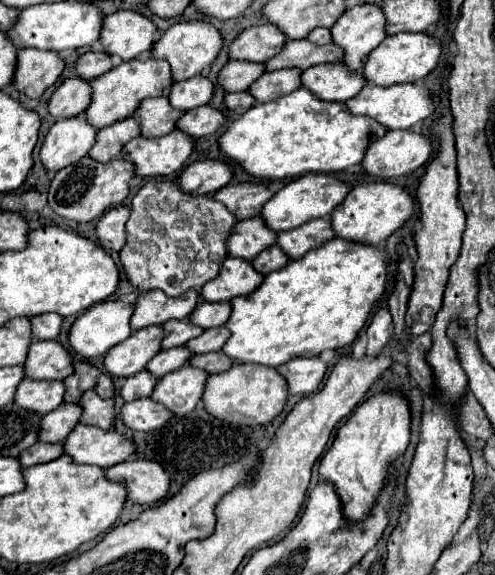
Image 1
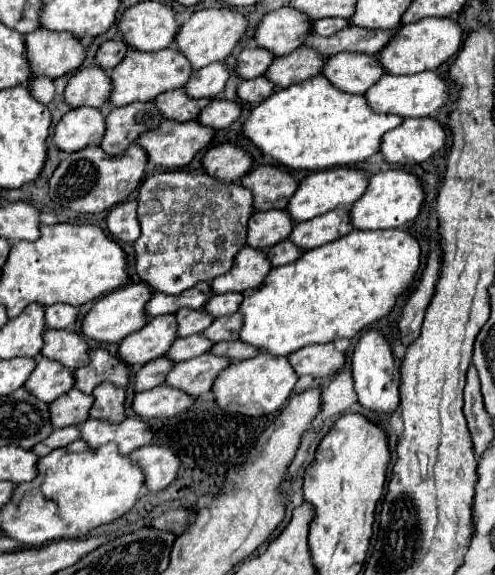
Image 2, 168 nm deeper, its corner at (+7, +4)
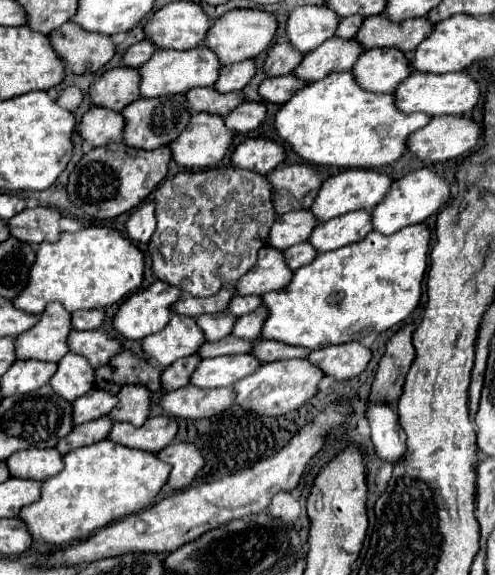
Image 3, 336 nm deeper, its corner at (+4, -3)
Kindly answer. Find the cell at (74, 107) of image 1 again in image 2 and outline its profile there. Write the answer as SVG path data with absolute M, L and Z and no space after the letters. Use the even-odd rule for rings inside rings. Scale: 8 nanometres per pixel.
M98 66L82 68L68 80L64 90L64 102L72 108L80 106L100 108L104 106L108 92L110 92L110 80L102 68Z

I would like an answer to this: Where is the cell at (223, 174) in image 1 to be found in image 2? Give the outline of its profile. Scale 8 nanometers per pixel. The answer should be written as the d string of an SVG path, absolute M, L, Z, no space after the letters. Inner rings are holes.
M220 144L210 148L202 158L202 168L208 176L214 176L224 182L240 180L252 166L250 154L234 144Z

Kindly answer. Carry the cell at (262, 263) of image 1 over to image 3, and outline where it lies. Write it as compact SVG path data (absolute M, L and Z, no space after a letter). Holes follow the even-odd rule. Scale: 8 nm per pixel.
M305 241L305 243L299 243L299 245L295 245L295 247L289 247L289 249L285 249L283 253L285 253L287 265L289 265L291 271L295 271L295 269L299 269L299 267L303 267L303 265L309 265L309 263L317 257L315 247L313 247L311 243L307 243L307 241Z

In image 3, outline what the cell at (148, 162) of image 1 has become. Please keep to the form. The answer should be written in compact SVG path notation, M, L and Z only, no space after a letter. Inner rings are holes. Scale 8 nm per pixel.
M197 113L191 117L191 123L175 139L171 147L173 161L189 169L205 169L217 165L231 147L235 131L225 127L221 115Z

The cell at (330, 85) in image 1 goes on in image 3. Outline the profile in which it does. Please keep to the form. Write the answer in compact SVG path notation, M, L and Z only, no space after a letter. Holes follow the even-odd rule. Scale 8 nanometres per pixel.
M395 47L367 49L353 67L361 87L377 93L393 93L407 75L413 73L409 57Z

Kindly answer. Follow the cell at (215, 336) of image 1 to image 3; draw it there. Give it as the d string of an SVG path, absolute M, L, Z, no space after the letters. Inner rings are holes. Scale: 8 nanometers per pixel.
M261 305L253 313L239 317L237 323L235 323L235 327L233 327L233 335L241 337L241 339L257 339L261 335L261 327L263 327L267 315L269 315L267 307Z

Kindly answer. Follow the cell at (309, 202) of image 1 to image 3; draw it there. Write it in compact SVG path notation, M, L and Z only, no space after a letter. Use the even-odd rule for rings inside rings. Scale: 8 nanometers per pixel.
M347 169L347 171L341 171L333 177L329 177L315 203L311 205L311 213L319 219L319 221L329 221L333 217L339 217L347 211L357 211L357 209L367 209L367 211L373 211L381 199L387 195L387 191L391 189L391 183L393 179L387 177L385 173L379 173L379 171L367 171L367 169Z

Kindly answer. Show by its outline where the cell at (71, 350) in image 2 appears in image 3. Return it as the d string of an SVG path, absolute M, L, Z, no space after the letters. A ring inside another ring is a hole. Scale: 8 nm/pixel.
M71 331L67 343L73 353L87 357L93 369L103 367L113 355L123 349L121 341L105 331Z

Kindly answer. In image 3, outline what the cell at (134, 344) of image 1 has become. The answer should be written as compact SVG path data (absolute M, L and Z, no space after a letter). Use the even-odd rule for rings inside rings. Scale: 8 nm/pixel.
M173 313L163 331L143 339L143 351L155 357L161 367L169 367L181 357L189 357L205 343L205 335L193 317Z

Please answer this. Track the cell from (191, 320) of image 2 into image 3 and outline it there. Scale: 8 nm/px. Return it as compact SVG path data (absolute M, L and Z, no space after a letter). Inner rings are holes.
M223 311L223 313L213 313L213 315L199 315L195 317L195 321L199 321L199 327L203 329L207 341L221 341L231 335L237 317Z

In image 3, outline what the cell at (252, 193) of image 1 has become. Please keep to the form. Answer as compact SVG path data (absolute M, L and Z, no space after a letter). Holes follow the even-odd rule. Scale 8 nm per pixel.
M309 163L281 165L271 171L267 179L273 185L273 203L277 215L309 209L323 183L319 169Z

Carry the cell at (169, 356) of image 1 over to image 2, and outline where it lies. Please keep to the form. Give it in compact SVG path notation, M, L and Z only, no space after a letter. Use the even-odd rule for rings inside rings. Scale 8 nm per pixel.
M194 334L194 336L188 336L188 338L176 338L174 344L170 346L170 350L164 356L170 362L182 362L182 360L196 358L196 356L208 352L210 346L212 346L210 340L206 340L200 334Z

